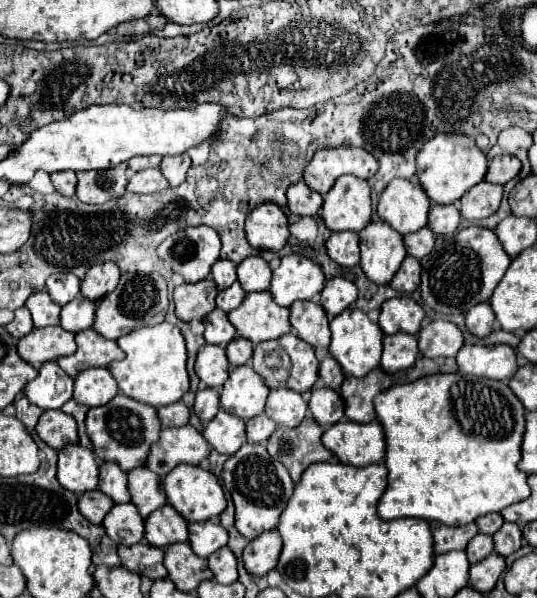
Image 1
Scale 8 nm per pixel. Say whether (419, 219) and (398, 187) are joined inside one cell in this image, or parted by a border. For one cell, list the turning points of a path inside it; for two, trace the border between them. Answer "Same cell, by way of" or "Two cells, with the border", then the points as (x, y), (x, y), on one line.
Same cell, by way of (404, 203)

